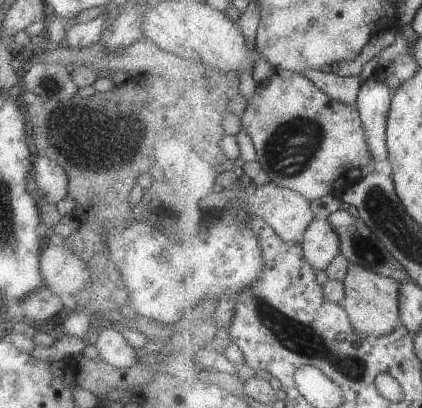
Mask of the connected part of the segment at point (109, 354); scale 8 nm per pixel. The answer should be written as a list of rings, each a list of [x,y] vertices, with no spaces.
[[[112,328],[100,331],[93,339],[98,351],[98,358],[118,368],[130,368],[138,362],[138,354],[124,335]]]

